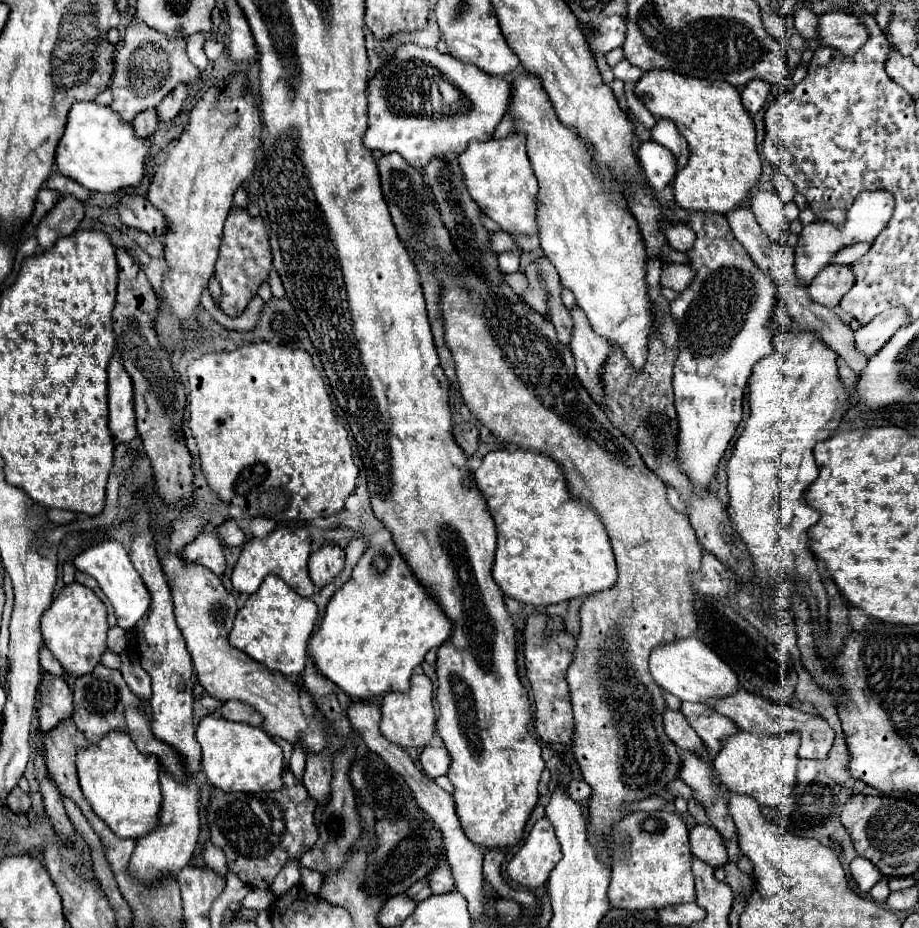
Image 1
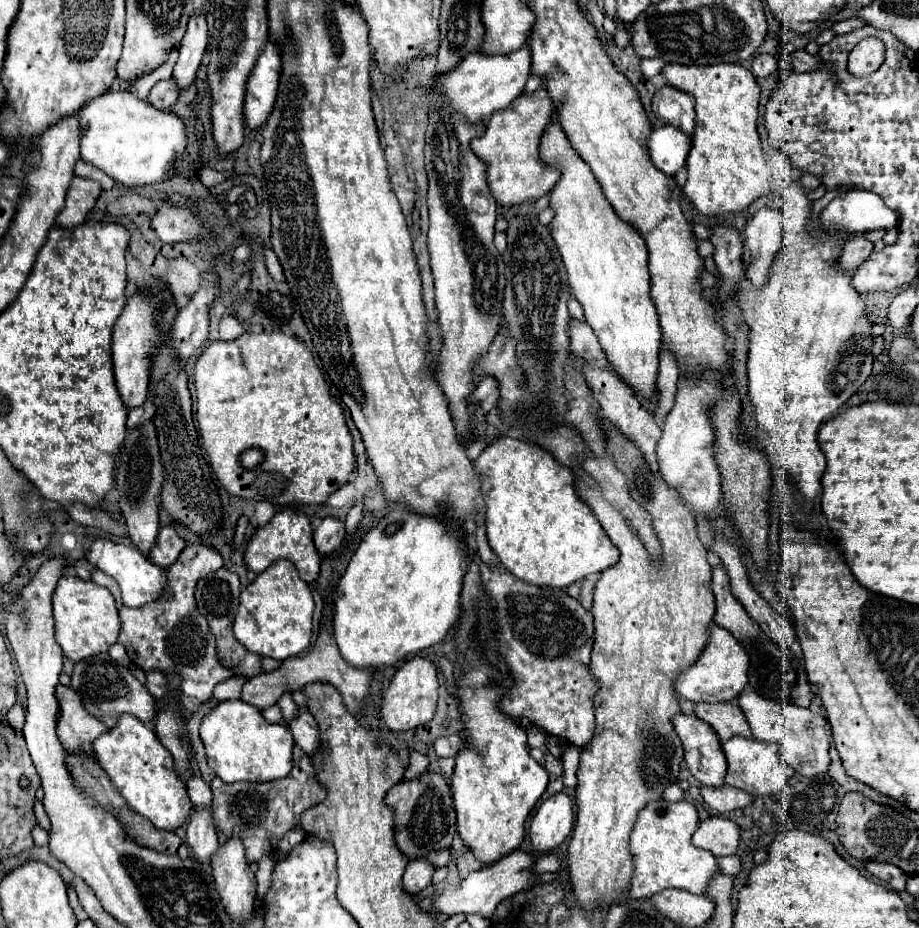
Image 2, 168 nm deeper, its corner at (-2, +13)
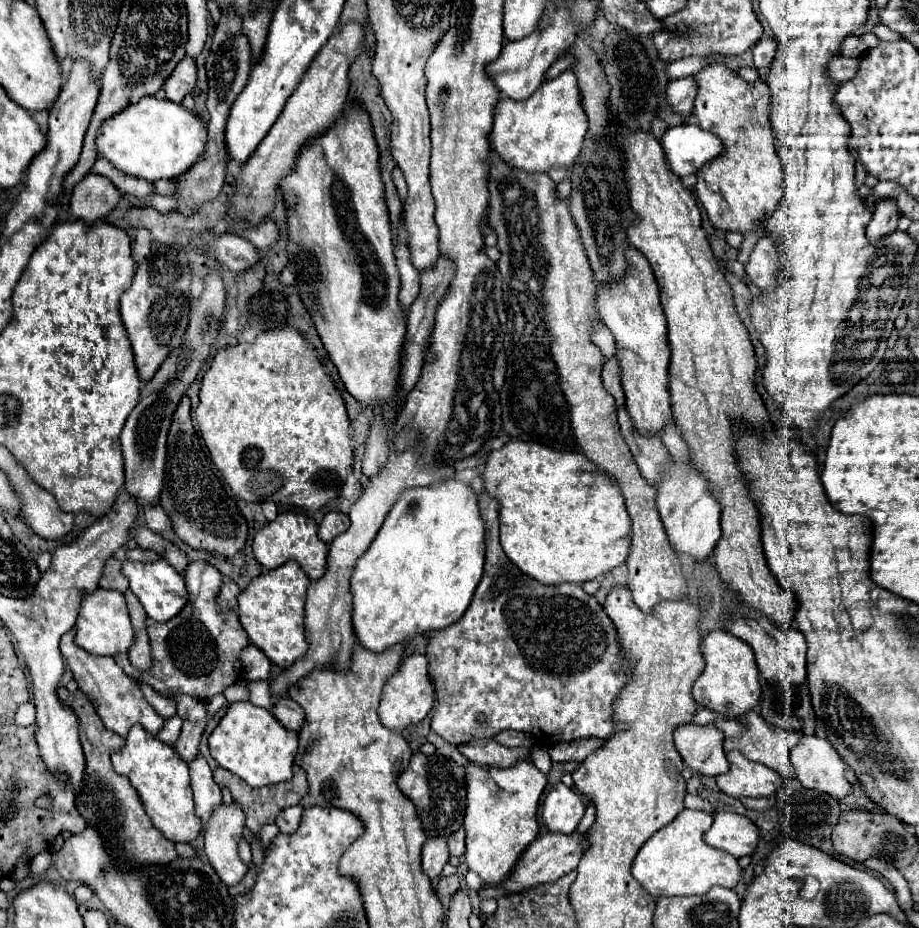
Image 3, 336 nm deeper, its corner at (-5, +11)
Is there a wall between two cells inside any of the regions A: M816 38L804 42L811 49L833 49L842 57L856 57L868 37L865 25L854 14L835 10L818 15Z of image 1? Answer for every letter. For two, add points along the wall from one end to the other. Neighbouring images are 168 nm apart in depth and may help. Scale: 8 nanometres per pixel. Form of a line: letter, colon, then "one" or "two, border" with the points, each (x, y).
A: one

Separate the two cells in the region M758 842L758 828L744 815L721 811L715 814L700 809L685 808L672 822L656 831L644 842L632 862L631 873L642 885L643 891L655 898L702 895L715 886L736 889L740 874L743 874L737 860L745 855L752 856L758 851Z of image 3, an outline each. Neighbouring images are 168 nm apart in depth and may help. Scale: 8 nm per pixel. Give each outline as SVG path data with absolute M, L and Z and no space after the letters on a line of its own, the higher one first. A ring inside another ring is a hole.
M685 808L672 822L656 831L645 841L631 865L631 873L634 879L642 885L643 891L657 898L702 895L715 886L736 889L736 883L740 881L740 874L743 874L737 859L732 857L730 853L710 847L703 840L704 833L707 829L710 829L712 823L713 813L700 809Z
M713 813L713 823L703 840L710 847L730 853L737 860L758 851L759 830L755 823L741 814Z

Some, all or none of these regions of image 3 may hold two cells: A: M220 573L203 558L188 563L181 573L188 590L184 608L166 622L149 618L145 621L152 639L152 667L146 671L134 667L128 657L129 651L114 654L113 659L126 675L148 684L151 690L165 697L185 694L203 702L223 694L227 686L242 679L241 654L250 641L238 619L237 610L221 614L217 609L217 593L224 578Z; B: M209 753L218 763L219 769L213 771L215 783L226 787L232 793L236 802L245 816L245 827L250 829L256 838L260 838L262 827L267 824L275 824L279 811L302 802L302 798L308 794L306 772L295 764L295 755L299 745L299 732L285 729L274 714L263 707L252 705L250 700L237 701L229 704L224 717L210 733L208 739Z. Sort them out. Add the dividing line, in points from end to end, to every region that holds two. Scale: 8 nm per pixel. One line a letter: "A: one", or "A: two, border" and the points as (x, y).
A: one
B: two, border (294, 763), (292, 775), (287, 780), (257, 788), (247, 784), (229, 770), (219, 768)

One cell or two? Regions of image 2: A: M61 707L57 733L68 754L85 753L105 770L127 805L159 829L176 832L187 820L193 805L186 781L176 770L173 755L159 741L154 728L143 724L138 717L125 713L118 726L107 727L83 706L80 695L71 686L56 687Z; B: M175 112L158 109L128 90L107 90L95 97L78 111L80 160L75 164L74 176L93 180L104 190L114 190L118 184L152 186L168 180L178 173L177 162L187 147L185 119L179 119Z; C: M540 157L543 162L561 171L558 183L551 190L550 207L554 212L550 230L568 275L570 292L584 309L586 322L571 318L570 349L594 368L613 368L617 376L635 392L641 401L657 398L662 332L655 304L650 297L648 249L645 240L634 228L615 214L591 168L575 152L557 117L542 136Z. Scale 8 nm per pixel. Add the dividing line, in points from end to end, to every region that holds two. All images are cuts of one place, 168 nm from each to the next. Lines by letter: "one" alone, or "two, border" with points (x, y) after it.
A: two, border (110, 729), (101, 734), (91, 744), (93, 758)
B: two, border (80, 160), (91, 162), (100, 168), (115, 184)
C: two, border (585, 322), (590, 326), (598, 339), (599, 346), (609, 366)

